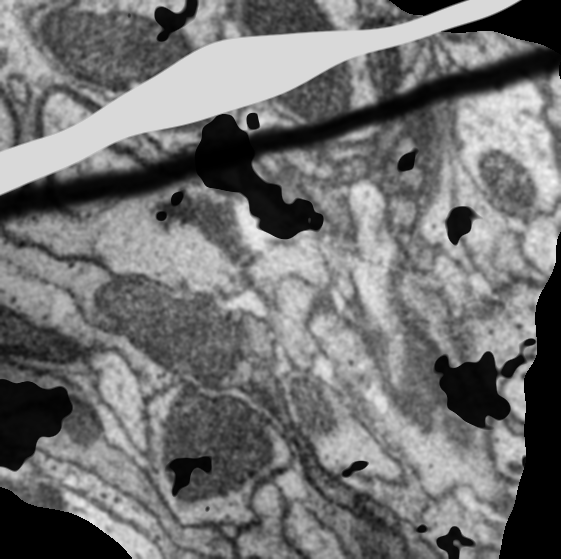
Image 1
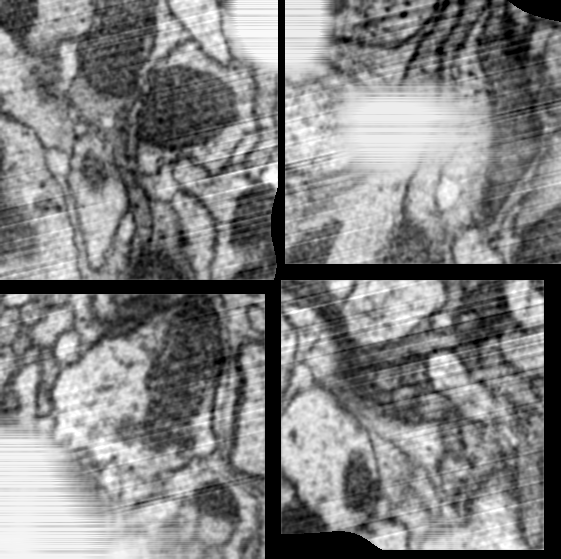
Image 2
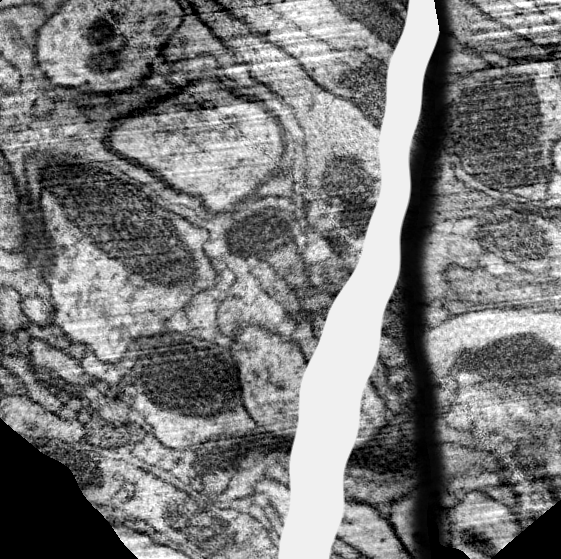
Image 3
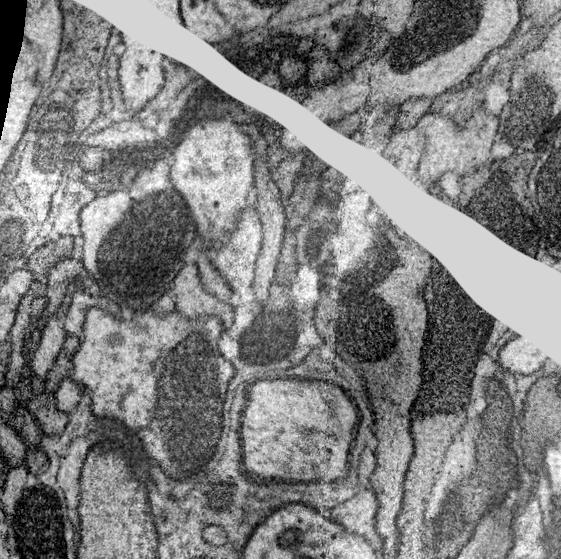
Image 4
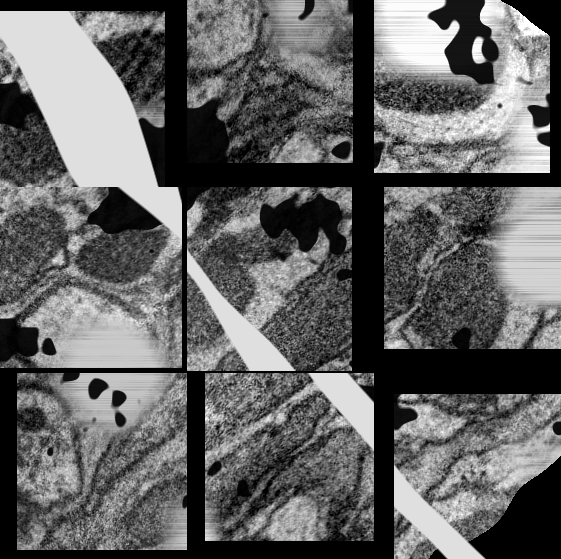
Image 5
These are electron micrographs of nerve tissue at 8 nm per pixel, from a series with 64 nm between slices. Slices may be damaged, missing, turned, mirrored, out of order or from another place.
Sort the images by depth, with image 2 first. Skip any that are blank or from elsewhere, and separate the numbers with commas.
2, 1, 3, 4, 5

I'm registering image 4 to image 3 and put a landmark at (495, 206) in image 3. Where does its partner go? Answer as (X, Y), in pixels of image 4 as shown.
(531, 155)

